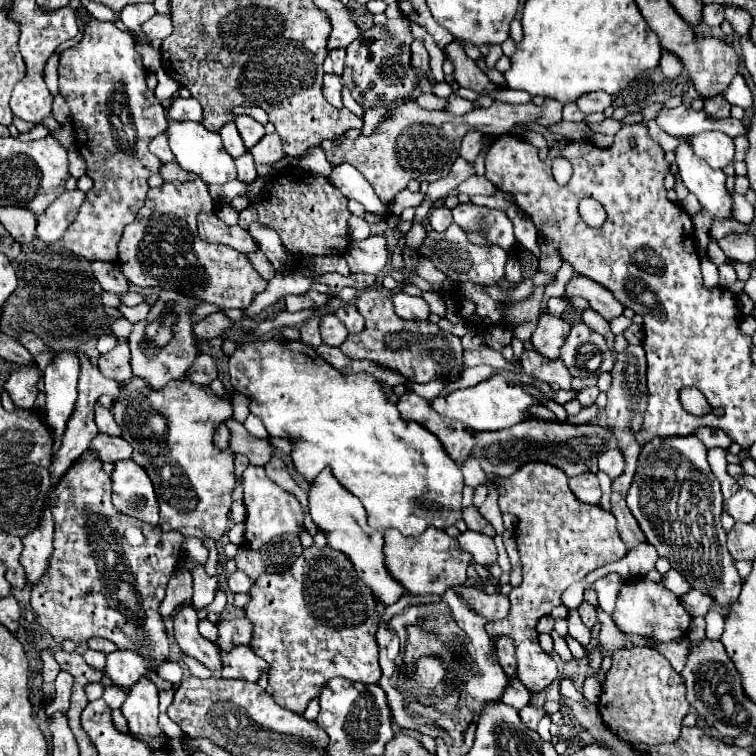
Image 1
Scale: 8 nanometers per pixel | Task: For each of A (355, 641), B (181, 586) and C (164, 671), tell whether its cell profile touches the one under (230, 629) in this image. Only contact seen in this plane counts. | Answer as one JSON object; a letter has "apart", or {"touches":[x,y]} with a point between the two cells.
{"A":{"touches":[252,627]},"B":"apart","C":"apart"}

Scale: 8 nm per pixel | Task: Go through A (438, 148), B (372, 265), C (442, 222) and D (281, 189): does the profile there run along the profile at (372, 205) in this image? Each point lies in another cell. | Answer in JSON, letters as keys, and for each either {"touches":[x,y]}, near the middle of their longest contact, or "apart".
{"A":{"touches":[366,180]},"B":"apart","C":"apart","D":{"touches":[338,188]}}

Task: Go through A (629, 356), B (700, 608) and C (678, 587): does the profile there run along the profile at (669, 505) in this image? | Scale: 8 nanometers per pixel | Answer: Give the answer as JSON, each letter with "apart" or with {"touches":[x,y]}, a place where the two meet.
{"A":{"touches":[634,471]},"B":{"touches":[705,593]},"C":{"touches":[682,575]}}

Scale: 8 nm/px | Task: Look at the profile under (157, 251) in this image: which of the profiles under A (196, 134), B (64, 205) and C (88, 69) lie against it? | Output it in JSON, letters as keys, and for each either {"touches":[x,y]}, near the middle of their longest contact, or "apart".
{"A":{"touches":[201,179]},"B":"apart","C":{"touches":[130,223]}}

